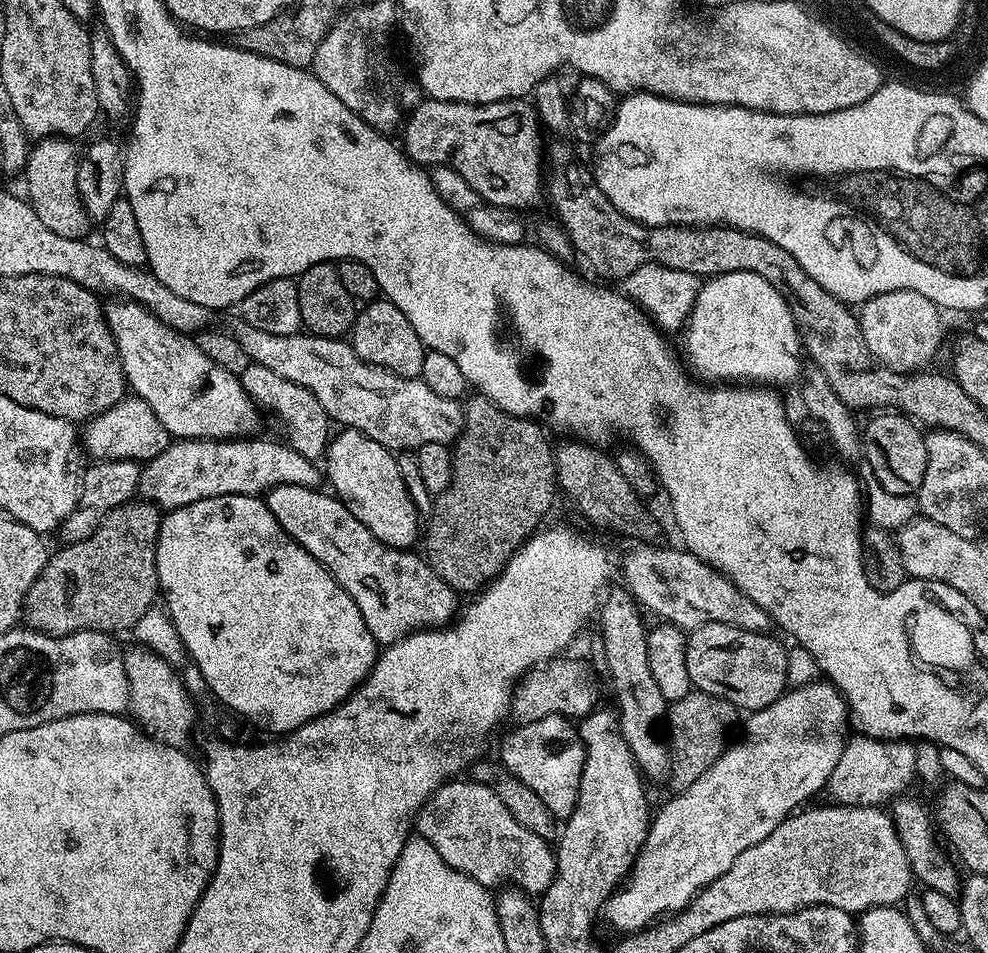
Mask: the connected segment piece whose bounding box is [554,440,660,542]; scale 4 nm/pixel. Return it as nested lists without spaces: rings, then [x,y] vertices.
[[[573,440],[555,447],[556,483],[596,524],[621,528],[644,542],[659,541],[660,524],[643,508],[645,506],[636,496],[630,484],[619,473],[615,459],[604,452],[605,449],[587,441]]]

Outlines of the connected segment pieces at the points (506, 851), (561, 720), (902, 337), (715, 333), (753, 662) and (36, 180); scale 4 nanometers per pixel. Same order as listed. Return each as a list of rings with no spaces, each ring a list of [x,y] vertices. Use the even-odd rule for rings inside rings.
[[[457,778],[441,784],[420,807],[414,828],[423,840],[438,850],[438,854],[442,854],[442,862],[465,872],[489,890],[511,886],[529,894],[542,894],[556,877],[553,845],[526,830],[526,826],[502,806],[502,798],[498,798],[494,790],[471,778]]]
[[[547,716],[529,724],[521,723],[500,744],[499,763],[503,764],[514,778],[526,782],[538,798],[546,805],[546,810],[563,822],[574,810],[580,779],[582,778],[586,754],[580,740],[577,725],[566,716]]]
[[[894,290],[870,297],[858,308],[862,338],[874,354],[888,368],[905,374],[920,370],[940,348],[944,324],[940,321],[941,309],[930,298],[910,290]]]
[[[731,272],[705,279],[683,332],[687,363],[705,381],[780,386],[776,384],[801,379],[802,341],[790,306],[766,278],[753,272]]]
[[[707,624],[691,629],[686,666],[693,689],[728,700],[745,713],[757,712],[783,696],[789,687],[788,648],[768,632],[751,632],[729,624]]]
[[[46,136],[37,139],[29,147],[28,161],[24,167],[23,179],[28,179],[27,199],[33,210],[42,218],[42,223],[54,230],[61,238],[85,239],[88,231],[94,228],[94,221],[88,216],[86,206],[82,206],[82,198],[78,194],[76,181],[76,165],[78,148],[71,139],[63,136]]]

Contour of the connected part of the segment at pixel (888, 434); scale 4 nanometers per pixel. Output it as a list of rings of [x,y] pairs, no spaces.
[[[884,410],[873,416],[876,417],[862,428],[863,459],[867,468],[874,470],[874,478],[878,478],[890,494],[912,496],[919,493],[922,478],[926,478],[928,461],[925,433],[909,417],[896,410]]]

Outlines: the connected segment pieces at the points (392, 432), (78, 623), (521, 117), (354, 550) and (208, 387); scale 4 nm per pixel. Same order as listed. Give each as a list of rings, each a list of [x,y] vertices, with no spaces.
[[[233,320],[230,325],[232,337],[242,346],[242,350],[246,350],[251,363],[266,366],[266,370],[274,370],[274,374],[282,374],[282,378],[290,378],[290,382],[298,382],[298,386],[306,386],[306,390],[310,390],[310,394],[318,398],[322,410],[326,410],[329,421],[336,423],[337,420],[344,428],[353,428],[374,438],[374,442],[386,446],[393,454],[421,448],[426,446],[426,442],[451,445],[464,429],[464,409],[460,400],[441,398],[419,378],[402,378],[384,368],[368,364],[358,358],[358,354],[354,354],[347,339],[311,334],[269,334],[267,330],[258,330],[258,326],[250,326],[250,322],[245,320]]]
[[[151,502],[136,503],[118,506],[90,538],[64,544],[49,555],[42,574],[38,574],[24,599],[22,620],[27,627],[47,636],[87,631],[127,633],[157,603],[160,579],[156,543],[162,512]]]
[[[424,98],[408,113],[403,132],[402,151],[408,159],[421,166],[449,164],[474,186],[485,204],[521,210],[545,195],[542,169],[546,164],[546,144],[540,141],[540,118],[527,99],[463,104]]]
[[[278,486],[266,494],[266,503],[282,530],[302,545],[336,579],[338,586],[354,598],[377,645],[396,644],[413,632],[447,625],[457,615],[458,594],[434,574],[427,559],[420,554],[415,556],[412,550],[386,546],[350,514],[343,502],[325,492],[306,486]]]
[[[123,298],[111,302],[104,304],[104,317],[116,339],[127,387],[149,404],[172,438],[231,440],[255,433],[262,412],[242,390],[235,371],[206,358],[191,335],[174,331],[138,302]]]

